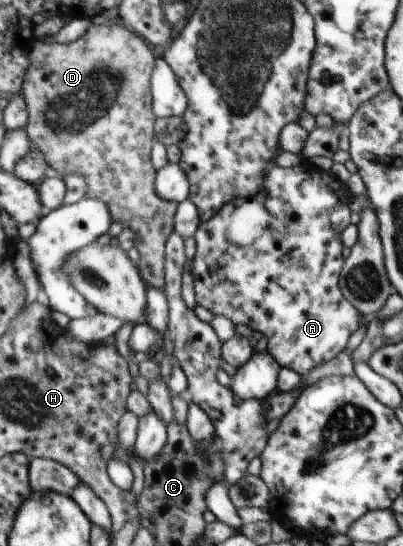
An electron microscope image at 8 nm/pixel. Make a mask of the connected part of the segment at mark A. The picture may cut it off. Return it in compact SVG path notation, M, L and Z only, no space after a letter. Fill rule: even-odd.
M303 164L293 167L272 165L265 174L264 186L252 198L239 198L225 204L212 220L200 223L193 236L196 254L193 258L196 302L215 316L222 315L235 326L249 326L268 338L267 352L282 367L291 368L306 376L318 364L328 362L346 351L348 338L360 327L355 306L344 296L340 288L340 273L345 259L342 258L342 232L350 225L350 203L354 195L347 185L332 174ZM242 206L262 206L268 212L268 228L264 236L252 236L250 244L238 246L228 238L234 224L234 210Z

